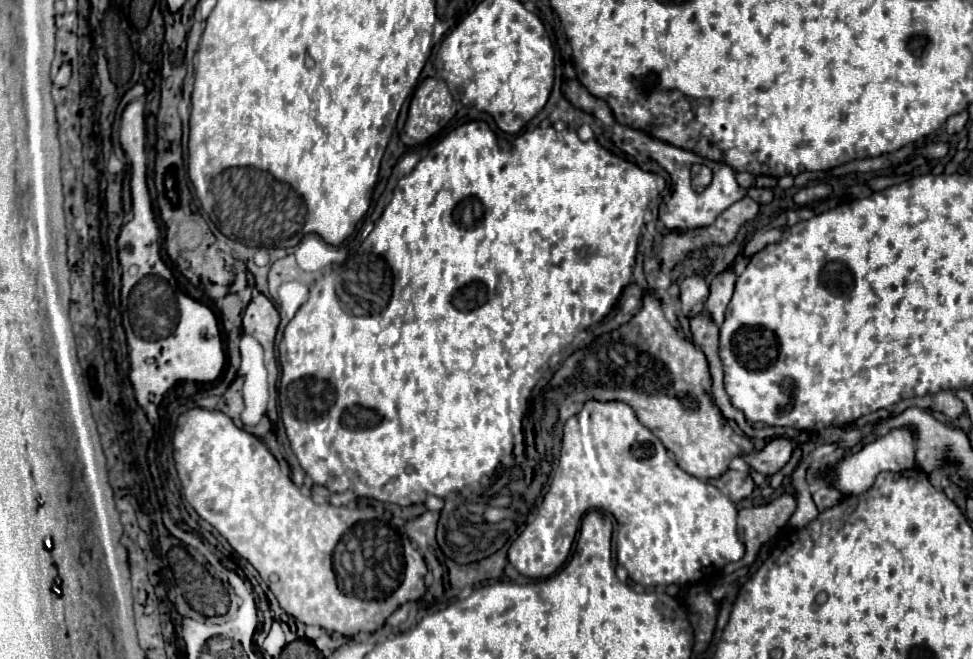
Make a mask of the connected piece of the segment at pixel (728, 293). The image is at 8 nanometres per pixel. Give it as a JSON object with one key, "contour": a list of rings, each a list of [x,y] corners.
{"contour":[[[724,270],[710,284],[710,296],[706,300],[706,312],[710,314],[710,318],[716,326],[720,326],[724,320],[726,306],[732,298],[732,292],[734,292],[734,282],[736,282],[734,272]]]}

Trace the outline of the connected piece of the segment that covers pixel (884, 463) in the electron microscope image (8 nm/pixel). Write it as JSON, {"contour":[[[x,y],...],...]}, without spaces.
{"contour":[[[908,428],[902,430],[892,430],[886,436],[866,444],[860,452],[846,456],[834,470],[832,470],[832,484],[844,494],[862,494],[866,492],[872,484],[874,478],[880,472],[900,472],[900,470],[908,470],[914,466],[914,436]]]}

